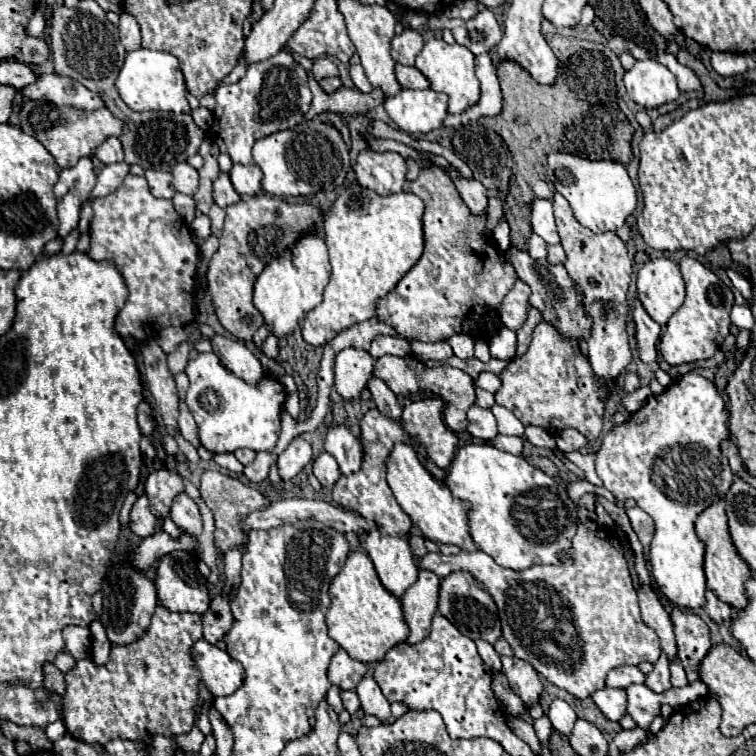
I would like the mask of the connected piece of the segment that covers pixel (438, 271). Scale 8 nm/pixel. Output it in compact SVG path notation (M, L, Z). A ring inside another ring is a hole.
M436 166L420 170L418 178L410 184L410 192L426 204L424 254L396 288L376 302L376 318L392 326L408 342L438 342L454 334L482 336L488 342L490 336L478 332L484 322L482 318L500 310L504 296L518 278L514 266L494 246L492 252L484 252L488 248L486 214L470 212L446 172Z

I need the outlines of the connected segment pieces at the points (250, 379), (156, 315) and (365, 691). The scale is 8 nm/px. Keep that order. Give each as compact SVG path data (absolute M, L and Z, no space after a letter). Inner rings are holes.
M214 336L212 348L214 348L214 354L222 360L222 364L244 382L254 386L266 376L258 358L242 342L228 340L224 336Z
M128 174L118 190L112 194L94 200L94 218L90 222L90 258L94 260L114 260L122 272L126 286L130 290L126 304L116 316L116 332L120 336L132 336L142 342L142 330L146 326L158 330L166 326L186 326L194 322L194 286L196 286L196 264L198 264L198 246L192 240L190 228L178 216L172 206L172 200L154 198L148 190L144 176Z
M364 676L362 682L358 684L356 692L358 692L358 698L360 698L366 714L378 716L382 722L390 720L390 702L386 700L378 682L372 676Z

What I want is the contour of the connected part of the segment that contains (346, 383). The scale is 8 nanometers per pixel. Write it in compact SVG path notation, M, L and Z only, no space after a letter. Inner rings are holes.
M346 348L334 356L334 386L346 400L356 400L374 370L374 358L366 350Z

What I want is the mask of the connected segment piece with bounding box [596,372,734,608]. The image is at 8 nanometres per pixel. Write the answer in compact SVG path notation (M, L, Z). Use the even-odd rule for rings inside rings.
M688 372L680 382L672 382L662 394L650 396L648 402L630 418L612 428L602 440L596 452L596 474L602 478L604 488L610 490L618 500L632 498L636 506L642 508L654 520L654 538L650 542L650 566L652 576L666 594L666 598L678 608L698 608L706 604L706 576L704 576L704 542L698 538L694 520L708 506L718 502L730 490L734 474L730 470L728 458L722 454L722 442L728 438L728 408L720 396L716 384L698 372Z

